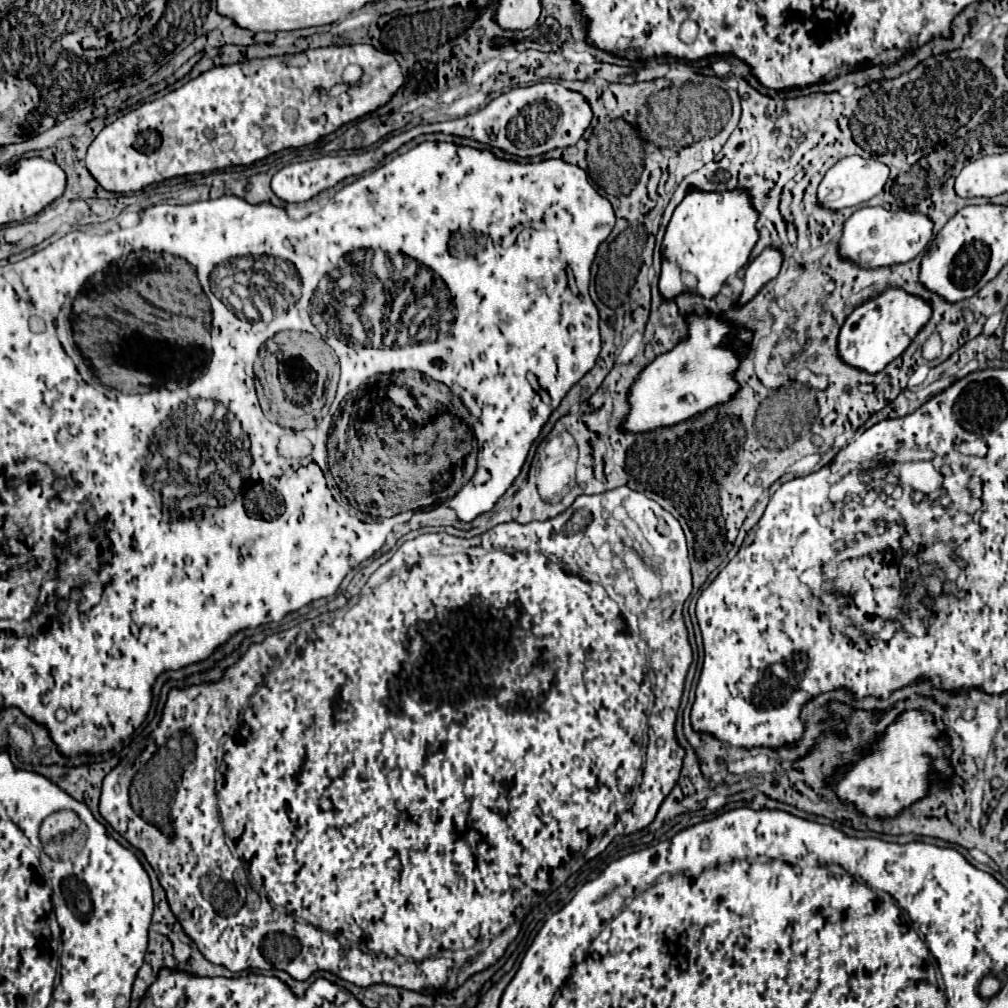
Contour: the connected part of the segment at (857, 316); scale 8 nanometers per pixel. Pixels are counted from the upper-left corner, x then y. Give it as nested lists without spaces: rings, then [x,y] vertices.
[[[889,288],[859,304],[845,320],[839,332],[839,356],[849,366],[875,374],[905,352],[917,332],[929,322],[931,314],[931,304],[921,296],[909,294],[903,288]]]

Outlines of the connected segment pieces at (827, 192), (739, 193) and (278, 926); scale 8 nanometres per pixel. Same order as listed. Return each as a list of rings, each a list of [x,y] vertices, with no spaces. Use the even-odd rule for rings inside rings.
[[[847,156],[839,160],[835,166],[831,166],[825,174],[825,178],[819,184],[817,198],[819,204],[831,210],[847,208],[847,206],[857,206],[879,194],[889,178],[889,166],[883,162],[877,162],[875,158],[861,158],[861,156]]]
[[[691,190],[683,202],[675,208],[673,218],[667,224],[667,232],[663,238],[663,268],[659,278],[659,290],[665,298],[673,298],[685,290],[699,292],[707,298],[713,298],[727,282],[729,276],[737,274],[747,262],[753,246],[759,240],[757,230],[759,214],[751,202],[749,190],[725,190],[725,192],[701,192]]]
[[[621,486],[621,488],[613,488],[613,490],[607,490],[607,492],[603,492],[603,494],[593,494],[593,496],[579,496],[579,498],[577,498],[577,500],[575,500],[575,502],[573,502],[573,504],[571,504],[571,506],[569,506],[569,508],[567,508],[567,510],[565,510],[565,512],[561,512],[561,514],[559,514],[559,516],[555,516],[555,518],[549,518],[549,520],[541,520],[541,522],[539,522],[539,520],[535,520],[535,522],[529,522],[529,524],[519,524],[519,522],[505,522],[505,524],[497,524],[497,526],[493,526],[493,528],[491,528],[491,530],[487,530],[487,532],[483,532],[483,534],[479,534],[479,536],[473,536],[473,538],[457,538],[457,536],[451,536],[451,534],[447,534],[447,532],[433,532],[433,534],[421,534],[421,536],[417,536],[417,538],[413,538],[413,540],[407,540],[407,542],[405,542],[405,544],[403,544],[403,546],[401,546],[401,548],[399,548],[399,550],[397,550],[397,552],[395,552],[395,554],[393,554],[393,558],[391,558],[391,560],[389,560],[389,562],[385,562],[385,564],[383,564],[383,566],[381,566],[381,568],[379,568],[379,570],[377,570],[377,572],[375,572],[375,574],[373,574],[373,576],[371,576],[371,578],[369,578],[369,582],[367,582],[367,584],[365,584],[365,586],[363,586],[363,590],[361,590],[361,594],[359,594],[359,596],[357,596],[357,600],[355,600],[355,598],[351,598],[351,600],[349,600],[349,602],[347,602],[347,606],[345,606],[345,608],[339,608],[339,610],[331,610],[331,612],[325,612],[325,614],[321,614],[321,616],[317,616],[317,618],[313,618],[313,620],[305,620],[305,622],[301,622],[301,624],[297,624],[297,626],[293,626],[293,628],[289,628],[289,630],[285,630],[285,632],[277,632],[277,634],[271,634],[271,636],[267,636],[267,638],[265,638],[265,640],[263,640],[263,642],[259,642],[259,644],[251,644],[251,646],[249,646],[249,648],[247,648],[247,652],[245,652],[245,654],[243,654],[243,656],[241,656],[241,658],[239,658],[239,660],[237,660],[237,662],[235,662],[235,664],[233,664],[233,666],[229,666],[229,668],[227,668],[227,670],[225,670],[225,674],[223,674],[223,676],[221,676],[221,680],[217,680],[217,682],[205,682],[205,684],[193,684],[193,686],[185,686],[185,688],[171,688],[171,692],[169,692],[169,696],[167,696],[167,702],[165,702],[165,708],[163,708],[163,716],[161,716],[161,722],[159,722],[159,726],[157,726],[157,730],[155,730],[155,732],[153,732],[153,734],[151,734],[151,736],[149,736],[149,740],[151,740],[151,742],[147,742],[147,746],[143,746],[143,748],[141,748],[141,750],[139,750],[139,746],[137,746],[137,748],[133,748],[133,750],[131,750],[131,752],[129,752],[129,754],[127,754],[127,756],[125,756],[125,758],[123,758],[123,760],[121,760],[121,762],[119,762],[119,764],[117,764],[117,766],[115,766],[115,768],[113,768],[113,770],[111,770],[111,772],[109,772],[109,774],[107,774],[107,776],[105,776],[105,780],[103,780],[103,788],[101,788],[101,795],[100,795],[100,799],[99,799],[99,812],[100,812],[100,814],[101,814],[101,816],[103,816],[103,818],[105,818],[105,820],[107,820],[107,822],[109,822],[109,826],[111,826],[111,828],[113,828],[113,830],[117,830],[117,832],[119,832],[119,834],[121,834],[121,836],[123,836],[123,838],[125,838],[125,840],[127,840],[127,842],[129,842],[129,844],[131,844],[131,846],[133,846],[133,848],[139,848],[139,850],[141,850],[141,852],[143,852],[143,854],[145,854],[145,858],[147,858],[147,862],[149,862],[149,864],[151,864],[151,866],[153,866],[153,870],[155,870],[155,872],[157,872],[157,876],[159,876],[159,882],[161,882],[161,886],[163,886],[163,888],[165,888],[165,892],[167,892],[167,900],[169,900],[169,906],[171,906],[171,910],[173,910],[173,914],[175,914],[175,916],[177,916],[177,920],[179,920],[179,922],[181,922],[181,926],[183,926],[183,930],[185,930],[185,934],[187,934],[187,936],[191,936],[191,940],[193,940],[193,942],[195,942],[195,944],[197,944],[197,948],[199,948],[199,950],[201,950],[201,952],[203,952],[203,956],[205,956],[205,958],[207,958],[207,960],[209,960],[209,962],[213,962],[213,964],[221,964],[221,966],[225,966],[225,968],[227,968],[227,970],[231,970],[231,972],[243,972],[243,970],[247,970],[247,968],[259,968],[259,970],[271,970],[271,968],[277,968],[277,970],[283,970],[283,972],[287,972],[287,974],[291,974],[291,976],[293,976],[293,978],[295,978],[295,980],[307,980],[307,978],[309,978],[309,976],[311,976],[311,974],[313,974],[313,972],[317,972],[317,970],[325,970],[325,972],[331,972],[331,974],[335,974],[335,976],[337,976],[337,978],[341,978],[341,980],[347,980],[347,982],[351,982],[351,984],[357,984],[357,986],[371,986],[371,984],[391,984],[391,986],[399,986],[399,988],[407,988],[407,990],[417,990],[417,992],[425,992],[425,994],[439,994],[439,992],[451,992],[451,990],[455,990],[455,988],[459,988],[459,986],[461,986],[461,984],[463,984],[463,982],[465,982],[465,980],[467,980],[467,978],[469,978],[469,976],[473,976],[473,974],[475,974],[475,972],[481,972],[481,970],[485,970],[485,968],[489,968],[489,966],[491,966],[491,964],[495,964],[495,962],[497,962],[497,960],[499,960],[499,958],[501,958],[501,956],[503,956],[503,952],[505,952],[505,948],[507,948],[507,946],[509,946],[509,942],[513,942],[513,938],[515,938],[515,936],[517,936],[517,934],[519,934],[519,930],[521,930],[521,922],[523,922],[523,918],[525,918],[525,898],[527,898],[527,896],[533,896],[533,894],[545,894],[545,892],[547,892],[547,888],[549,888],[549,894],[551,894],[551,892],[553,892],[553,890],[557,890],[557,888],[559,888],[559,886],[561,886],[561,884],[563,884],[563,882],[565,882],[565,880],[567,880],[567,878],[569,878],[569,876],[571,876],[571,874],[573,874],[573,872],[577,872],[577,870],[579,870],[579,868],[581,868],[581,866],[585,866],[585,864],[587,864],[587,862],[589,862],[589,860],[591,860],[591,858],[595,858],[595,856],[599,856],[599,854],[601,854],[601,852],[603,852],[603,850],[605,850],[605,848],[607,848],[607,846],[609,846],[609,844],[611,844],[611,840],[613,840],[613,838],[615,838],[615,836],[625,836],[625,834],[633,834],[633,832],[639,832],[639,830],[643,830],[643,828],[647,828],[647,826],[649,826],[649,824],[651,824],[651,822],[653,822],[653,820],[655,820],[655,814],[657,814],[657,810],[659,810],[659,806],[661,806],[661,802],[663,802],[663,800],[665,800],[665,798],[667,798],[667,796],[669,796],[669,792],[671,792],[671,790],[673,790],[673,788],[675,788],[675,784],[677,784],[677,780],[679,780],[679,774],[681,774],[681,766],[683,766],[683,756],[685,756],[685,750],[683,750],[683,746],[681,746],[681,744],[679,744],[679,742],[677,742],[677,738],[675,738],[675,720],[677,720],[677,710],[679,710],[679,702],[681,702],[681,694],[683,694],[683,684],[685,684],[685,676],[687,676],[687,670],[689,670],[689,666],[691,666],[691,660],[693,660],[693,652],[691,652],[691,646],[689,646],[689,640],[687,640],[687,628],[685,628],[685,624],[683,624],[683,614],[681,614],[681,610],[683,610],[683,602],[685,602],[685,600],[687,600],[687,598],[689,598],[689,594],[691,594],[691,572],[689,572],[689,558],[687,558],[687,546],[685,546],[685,534],[683,534],[683,530],[681,530],[681,524],[679,524],[679,522],[677,522],[677,520],[675,520],[675,518],[673,518],[673,516],[671,516],[671,514],[669,514],[669,512],[667,512],[667,510],[663,510],[663,508],[661,508],[661,506],[659,506],[659,504],[657,504],[657,502],[653,502],[653,500],[651,500],[651,498],[647,498],[647,496],[645,496],[645,494],[641,494],[641,492],[635,492],[635,490],[631,490],[631,488],[627,488],[627,486]],[[634,551],[636,551],[636,552],[637,552],[637,553],[638,553],[638,554],[639,554],[639,555],[640,555],[640,556],[641,556],[641,557],[642,557],[642,558],[643,558],[643,559],[644,559],[644,560],[645,560],[645,561],[646,561],[646,563],[647,563],[647,564],[649,564],[649,565],[650,565],[650,566],[652,566],[652,567],[653,567],[653,568],[654,568],[654,569],[655,569],[655,570],[657,570],[657,571],[658,571],[658,572],[659,572],[659,573],[660,573],[660,574],[661,574],[661,575],[663,575],[663,578],[661,578],[661,580],[663,580],[663,586],[665,586],[665,590],[663,590],[663,602],[673,602],[673,618],[677,618],[677,620],[679,620],[679,627],[680,627],[680,626],[681,626],[681,630],[679,630],[679,634],[677,634],[677,638],[675,638],[675,644],[673,644],[673,652],[671,652],[671,634],[669,634],[669,632],[667,632],[667,636],[665,636],[665,638],[661,638],[661,646],[659,646],[659,648],[655,648],[655,650],[653,650],[653,666],[651,666],[651,668],[653,668],[653,670],[652,670],[652,669],[651,669],[651,668],[650,668],[650,665],[649,665],[649,663],[650,663],[650,659],[651,659],[651,648],[649,648],[649,646],[647,646],[647,642],[645,642],[645,640],[643,640],[643,638],[641,638],[641,634],[653,634],[653,632],[659,632],[659,630],[653,630],[653,628],[655,628],[655,626],[654,626],[654,625],[651,625],[651,624],[650,624],[650,623],[648,623],[648,621],[647,621],[647,620],[645,620],[645,611],[644,611],[644,610],[642,610],[642,609],[639,609],[639,608],[638,608],[638,604],[637,604],[637,602],[639,602],[639,598],[638,598],[638,597],[637,597],[637,596],[636,596],[636,595],[634,595],[634,596],[633,596],[633,597],[632,597],[632,598],[631,598],[631,597],[630,597],[630,596],[628,596],[628,594],[629,594],[629,592],[630,592],[630,591],[634,591],[634,587],[635,587],[635,584],[633,584],[633,582],[632,582],[632,580],[631,580],[631,578],[629,578],[629,575],[628,575],[628,574],[624,574],[624,571],[623,571],[623,568],[622,568],[622,566],[623,566],[623,561],[624,561],[624,562],[625,562],[625,564],[626,564],[626,565],[627,565],[627,554],[628,554],[628,553],[630,553],[630,552],[634,552]],[[657,738],[663,738],[663,740],[665,740],[665,744],[663,744],[663,746],[661,746],[661,748],[657,748],[657,746],[655,746],[655,740],[657,740]],[[237,868],[245,868],[245,872],[247,872],[247,874],[249,874],[249,876],[247,876],[247,878],[249,878],[249,884],[251,884],[251,888],[253,888],[253,890],[255,890],[255,892],[259,892],[259,896],[261,896],[261,906],[259,906],[259,908],[257,908],[257,910],[247,910],[247,908],[245,908],[245,904],[243,904],[243,900],[245,900],[245,888],[243,888],[243,886],[239,886],[239,884],[235,884],[235,882],[233,882],[233,872],[235,872],[235,870],[237,870]],[[461,950],[475,950],[475,954],[473,954],[473,956],[471,956],[471,958],[469,958],[469,960],[467,960],[467,962],[463,962],[463,964],[455,964],[455,960],[453,960],[453,958],[451,958],[451,954],[455,954],[455,952],[461,952]]]

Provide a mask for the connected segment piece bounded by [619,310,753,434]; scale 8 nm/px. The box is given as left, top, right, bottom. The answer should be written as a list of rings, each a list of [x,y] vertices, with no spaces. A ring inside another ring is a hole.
[[[687,312],[687,336],[673,346],[673,350],[659,354],[647,364],[629,386],[629,412],[621,420],[619,430],[625,434],[645,434],[659,428],[677,426],[705,410],[729,402],[739,390],[735,372],[741,366],[743,356],[751,350],[753,330],[737,326],[725,318],[723,312]],[[739,342],[741,346],[735,346]]]

